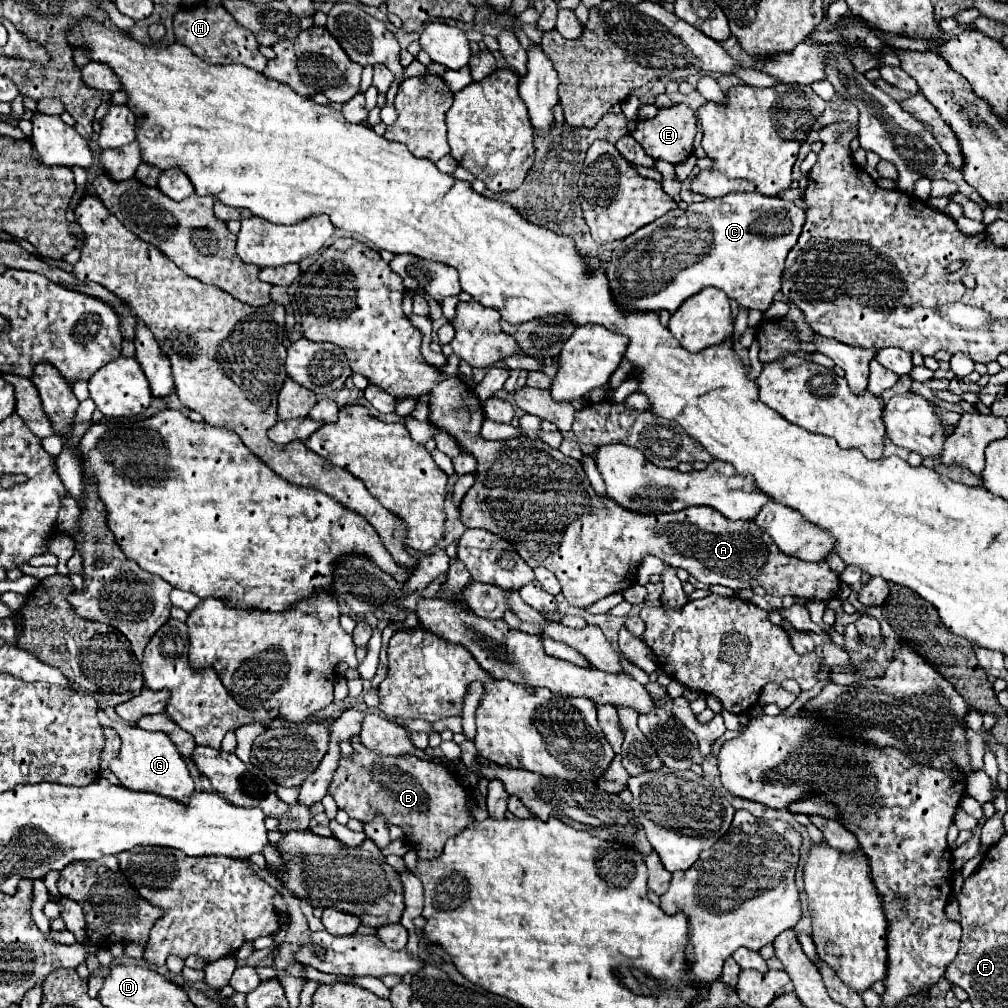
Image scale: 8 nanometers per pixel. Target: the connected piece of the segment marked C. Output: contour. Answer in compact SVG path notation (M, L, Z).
M732 192L732 194L726 194L722 198L706 198L704 202L698 202L698 204L690 204L686 210L680 210L676 208L674 212L668 212L664 214L664 218L660 220L654 220L652 224L636 230L634 234L630 234L628 238L622 240L622 244L612 252L612 258L606 266L606 276L608 276L608 282L610 282L610 288L612 288L612 298L616 300L616 304L620 304L622 310L626 312L660 312L660 310L666 310L670 314L674 314L680 304L688 298L692 298L696 292L702 292L704 288L708 286L714 286L714 288L720 288L728 294L728 298L736 300L742 308L756 308L760 312L764 312L772 302L774 302L774 294L780 290L780 278L782 278L782 270L784 270L784 260L786 260L786 254L796 246L798 242L798 236L802 232L802 226L804 226L804 220L806 220L806 212L802 208L798 208L796 204L792 202L786 202L782 198L768 198L768 196L760 196L758 192Z

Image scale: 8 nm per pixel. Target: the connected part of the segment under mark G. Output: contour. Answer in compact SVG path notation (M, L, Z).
M118 724L116 730L122 738L122 748L118 758L110 762L110 770L120 778L122 786L134 792L154 792L164 798L188 804L194 792L194 780L190 778L186 762L180 758L178 748L170 742L170 738L162 732L148 732L128 724Z

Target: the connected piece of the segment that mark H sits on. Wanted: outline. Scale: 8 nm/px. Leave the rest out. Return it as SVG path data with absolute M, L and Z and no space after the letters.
M202 2L196 8L178 10L174 16L174 32L178 44L188 46L200 60L208 64L244 64L258 72L266 68L266 58L260 54L258 42L252 36L252 32L236 24L236 20L228 14L224 6L212 8L206 2Z

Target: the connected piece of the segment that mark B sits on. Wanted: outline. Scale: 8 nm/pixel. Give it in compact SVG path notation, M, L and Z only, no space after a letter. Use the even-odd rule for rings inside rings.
M352 736L350 744L354 746L354 754L350 758L340 756L340 764L334 772L334 778L328 786L328 794L334 798L338 810L344 810L350 818L356 818L360 822L372 820L376 812L384 814L388 818L388 824L396 824L404 830L404 834L410 838L412 844L418 844L418 856L424 860L434 860L442 854L442 848L448 838L454 838L458 832L462 832L468 824L474 822L468 810L468 790L460 786L456 776L448 772L446 766L420 760L416 756L380 756L378 752L372 752Z

